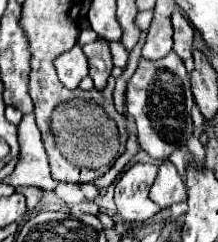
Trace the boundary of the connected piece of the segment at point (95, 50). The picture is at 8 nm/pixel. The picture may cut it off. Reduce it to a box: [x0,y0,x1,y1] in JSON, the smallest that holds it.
[83,40,113,90]

